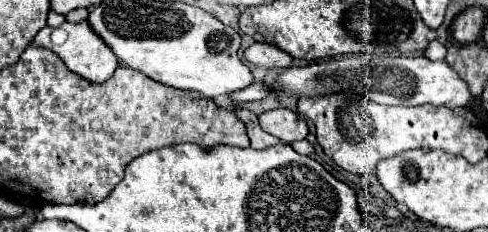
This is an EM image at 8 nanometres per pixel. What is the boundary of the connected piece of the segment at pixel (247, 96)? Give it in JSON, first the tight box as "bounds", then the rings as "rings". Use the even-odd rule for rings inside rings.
{"bounds":[229,82,267,102],"rings":[[[253,82],[251,86],[247,86],[247,88],[243,88],[243,90],[237,90],[237,92],[229,94],[229,100],[233,100],[233,102],[239,102],[239,100],[247,102],[247,100],[265,98],[265,94],[267,94],[267,90],[263,90],[263,82]]]}

